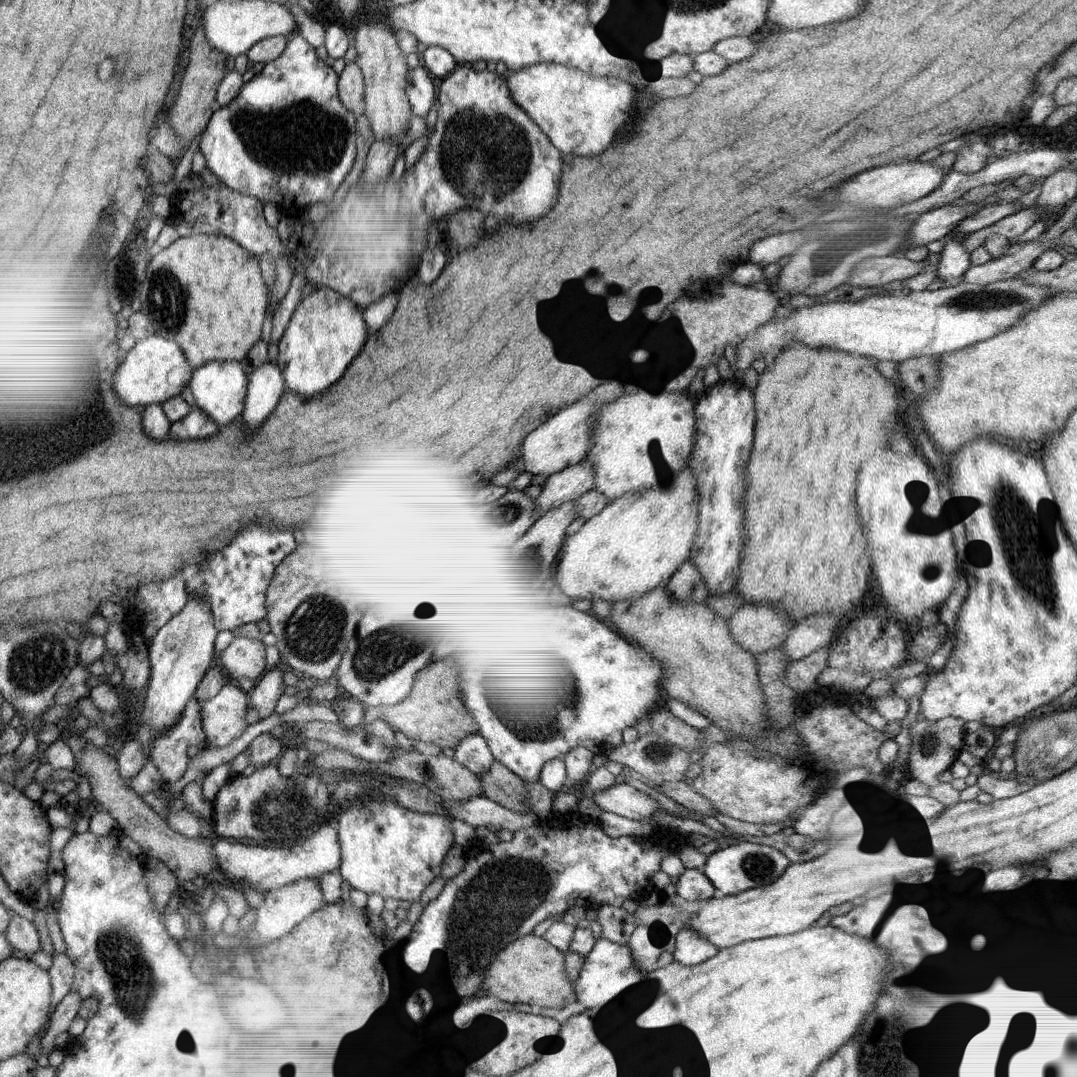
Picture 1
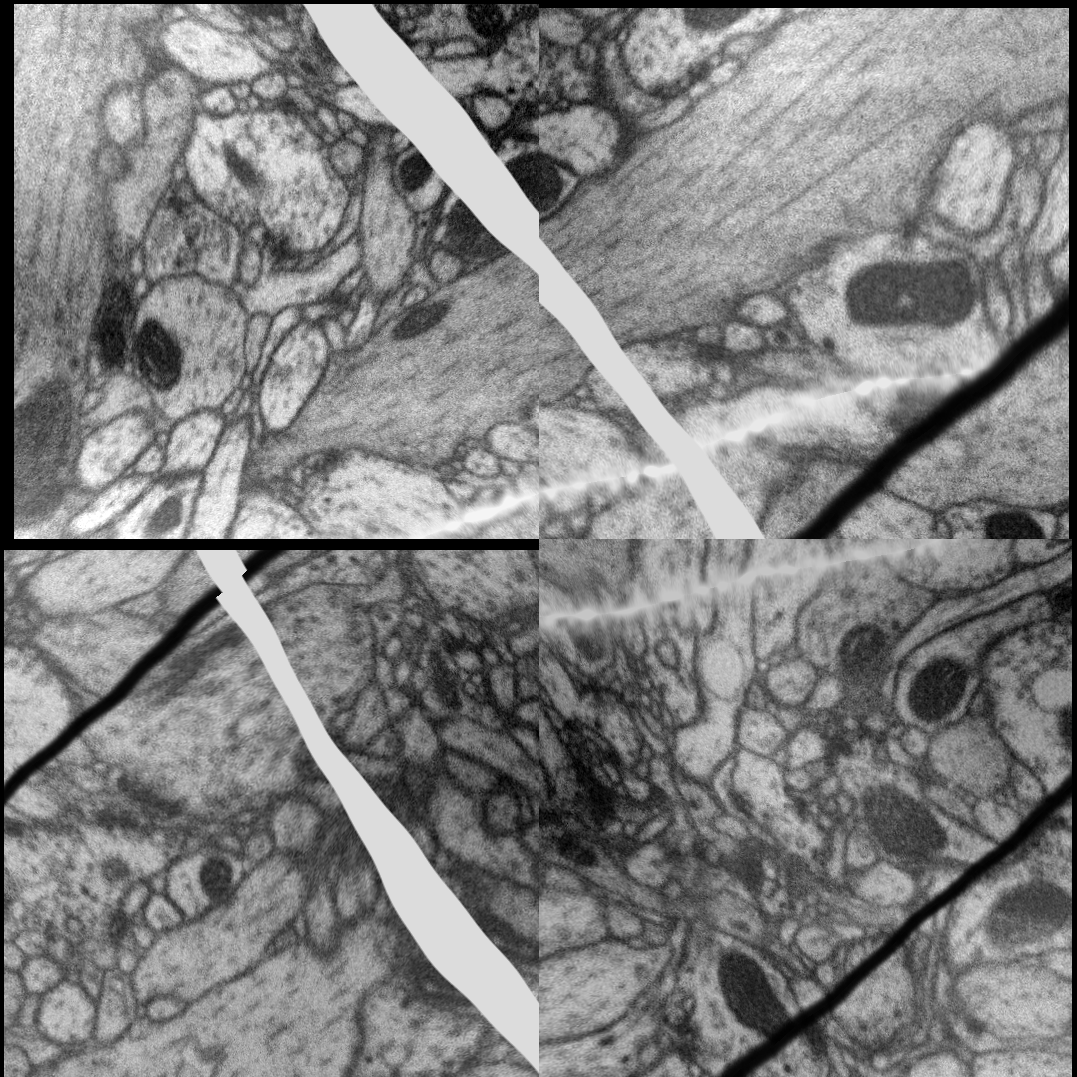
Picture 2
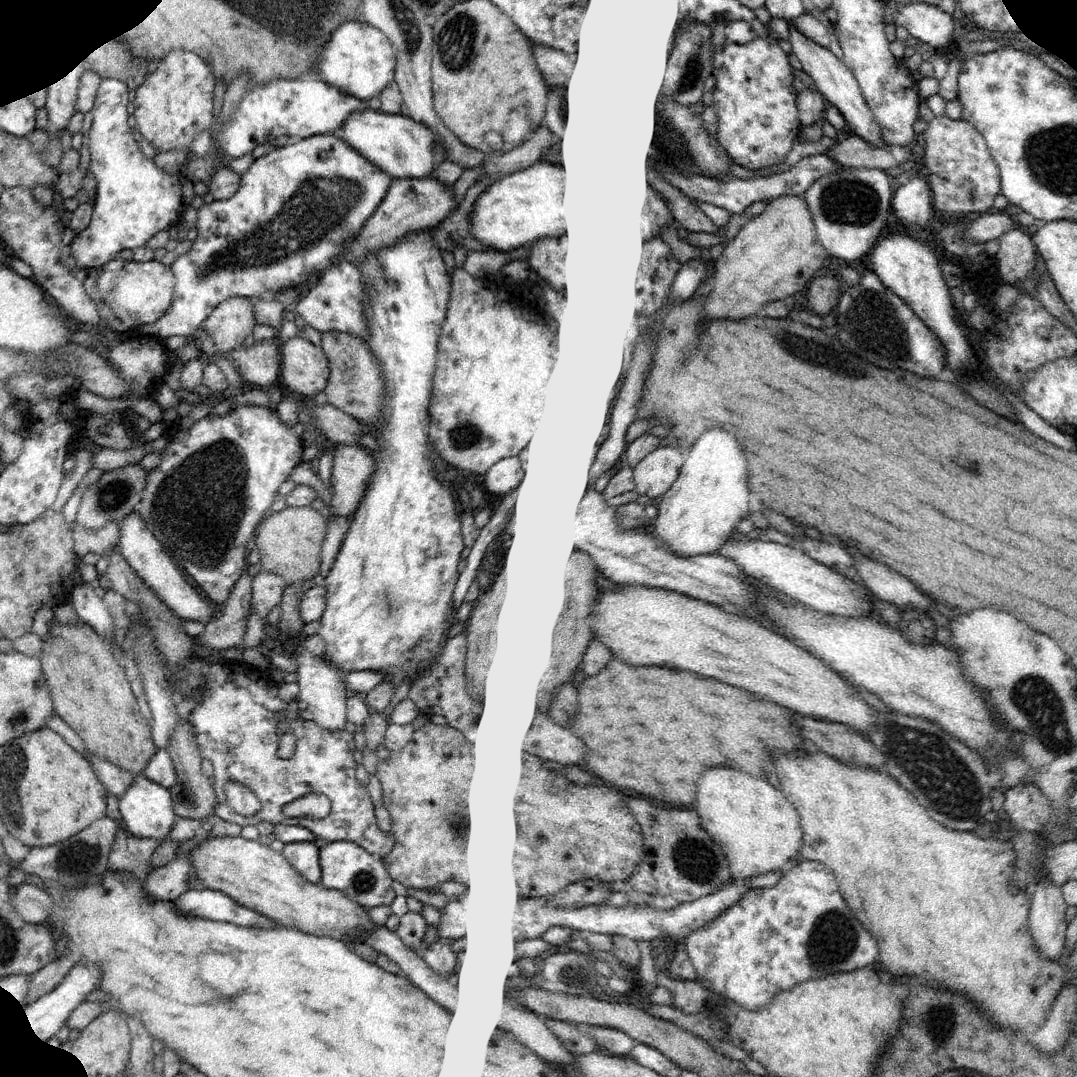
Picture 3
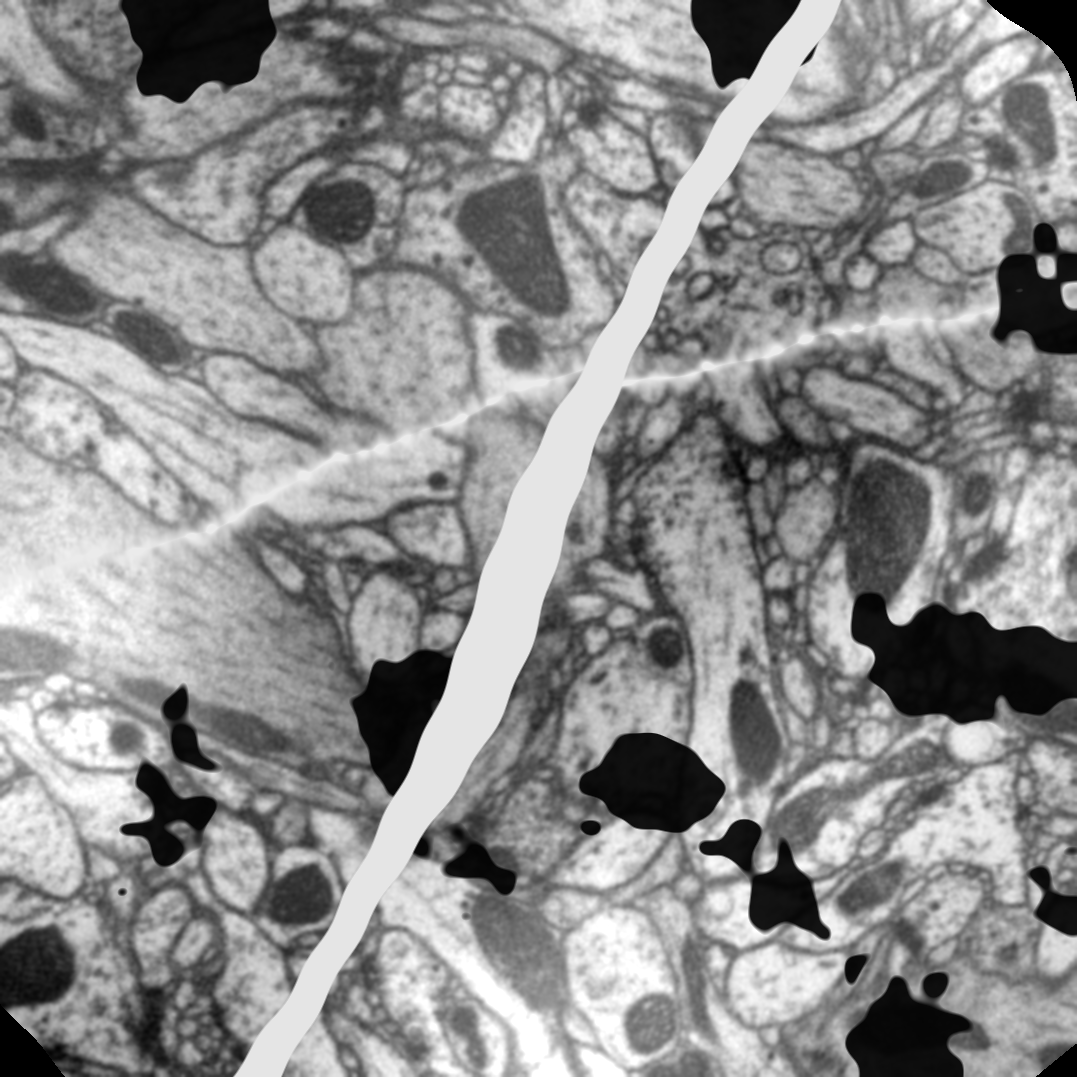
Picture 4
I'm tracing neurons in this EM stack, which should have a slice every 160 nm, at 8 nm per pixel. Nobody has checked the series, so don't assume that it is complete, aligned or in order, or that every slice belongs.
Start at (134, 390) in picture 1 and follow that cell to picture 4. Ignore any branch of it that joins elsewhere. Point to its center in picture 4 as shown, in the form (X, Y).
(766, 984)

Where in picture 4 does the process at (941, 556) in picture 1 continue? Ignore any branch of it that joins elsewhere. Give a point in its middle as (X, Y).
(305, 277)

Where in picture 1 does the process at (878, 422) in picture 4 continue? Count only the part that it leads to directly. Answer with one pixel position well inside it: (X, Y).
(263, 869)

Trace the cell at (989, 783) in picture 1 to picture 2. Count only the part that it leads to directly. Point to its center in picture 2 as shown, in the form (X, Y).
(534, 715)

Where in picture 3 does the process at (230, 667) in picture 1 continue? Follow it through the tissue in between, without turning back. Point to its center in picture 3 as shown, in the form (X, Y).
(304, 367)

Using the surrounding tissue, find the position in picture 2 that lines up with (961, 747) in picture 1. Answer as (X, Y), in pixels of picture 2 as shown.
(460, 643)

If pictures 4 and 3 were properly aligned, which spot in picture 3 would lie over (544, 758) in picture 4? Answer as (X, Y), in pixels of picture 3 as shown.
(638, 340)

